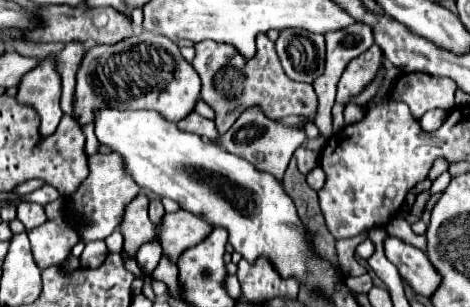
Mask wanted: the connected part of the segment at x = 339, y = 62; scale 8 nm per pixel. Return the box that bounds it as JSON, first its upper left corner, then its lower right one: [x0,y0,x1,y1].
[313,22,375,100]

